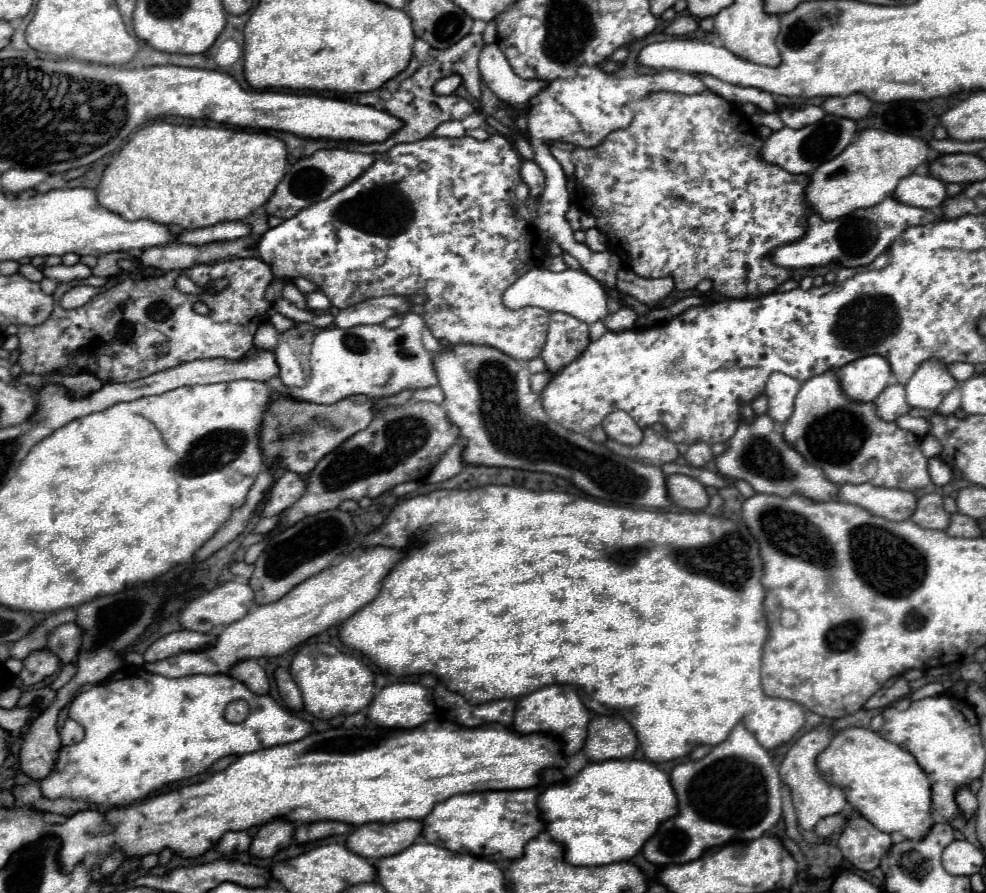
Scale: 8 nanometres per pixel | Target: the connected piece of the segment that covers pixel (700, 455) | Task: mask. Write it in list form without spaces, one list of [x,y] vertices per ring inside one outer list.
[[[696,442],[696,444],[692,444],[692,446],[688,448],[688,452],[684,454],[684,458],[686,458],[686,462],[688,462],[690,466],[704,468],[704,466],[714,458],[714,454],[712,454],[712,450],[710,450],[708,444]]]

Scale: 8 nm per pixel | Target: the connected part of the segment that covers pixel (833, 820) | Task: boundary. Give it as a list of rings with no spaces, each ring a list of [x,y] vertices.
[[[836,814],[836,816],[826,816],[824,820],[820,820],[820,824],[816,824],[814,832],[816,832],[818,836],[826,838],[826,836],[834,834],[834,832],[836,832],[838,828],[844,828],[844,824],[846,824],[846,816],[844,816],[844,814]]]

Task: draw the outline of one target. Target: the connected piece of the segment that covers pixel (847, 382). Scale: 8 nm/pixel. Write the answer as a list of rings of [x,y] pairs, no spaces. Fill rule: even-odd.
[[[864,356],[840,368],[838,378],[842,392],[850,400],[874,402],[874,398],[890,384],[892,370],[882,356]]]

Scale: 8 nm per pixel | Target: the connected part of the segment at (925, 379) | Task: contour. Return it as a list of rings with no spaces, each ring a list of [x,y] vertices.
[[[928,360],[920,364],[906,384],[906,400],[912,408],[936,410],[954,386],[956,380],[948,374],[946,364],[940,360]]]

